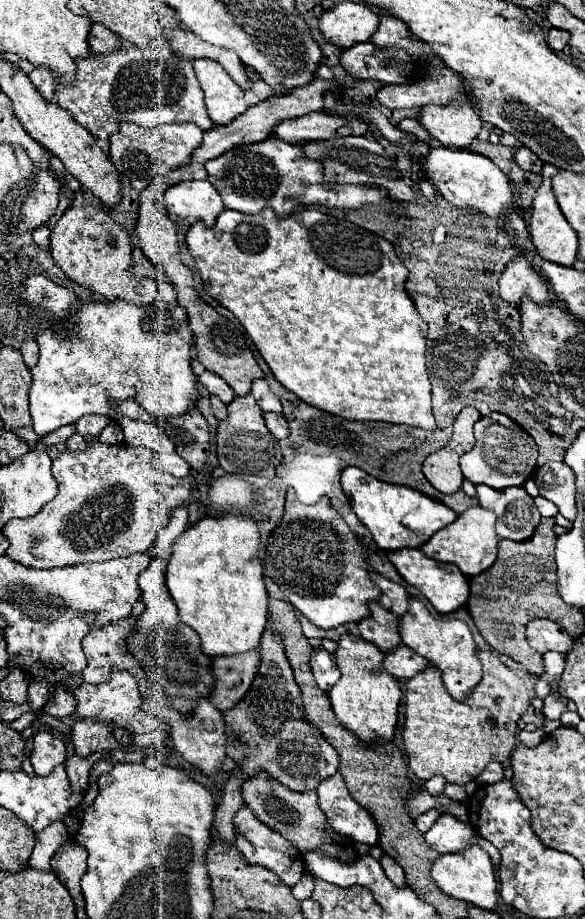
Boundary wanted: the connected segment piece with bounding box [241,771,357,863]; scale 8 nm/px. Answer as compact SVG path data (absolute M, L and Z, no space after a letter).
M257 771L255 775L245 779L241 793L243 793L245 805L255 813L255 817L259 821L267 823L267 827L271 827L277 833L281 833L283 837L287 837L291 841L291 845L295 845L295 849L299 849L299 853L319 851L319 853L325 853L329 857L339 857L345 863L349 863L357 857L353 841L345 835L335 833L331 829L331 825L327 825L327 819L323 817L323 813L317 805L317 793L315 791L295 793L295 791L287 789L285 785L281 785L269 773Z

